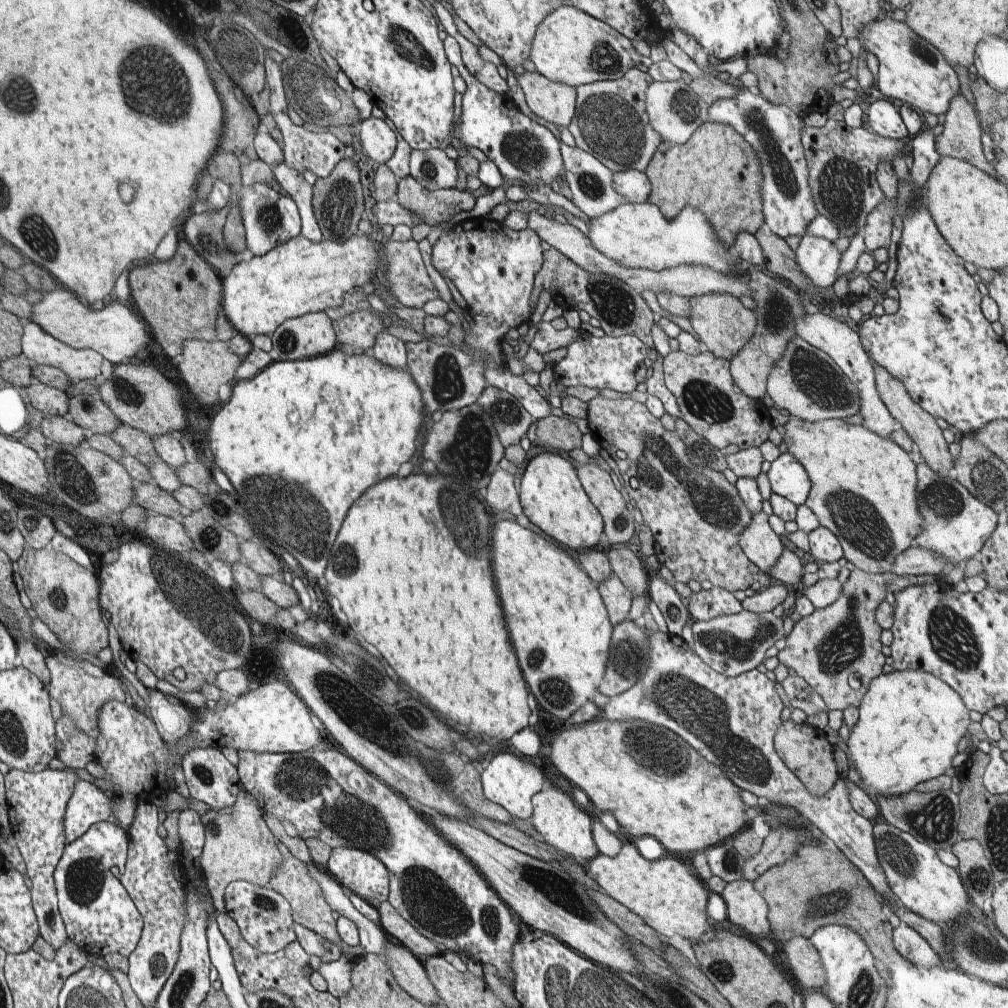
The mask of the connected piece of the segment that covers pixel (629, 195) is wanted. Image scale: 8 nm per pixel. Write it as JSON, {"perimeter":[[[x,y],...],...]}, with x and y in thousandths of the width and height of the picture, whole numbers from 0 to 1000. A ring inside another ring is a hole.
{"perimeter":[[[631,167],[608,171],[608,187],[626,201],[642,201],[646,192],[643,175]]]}

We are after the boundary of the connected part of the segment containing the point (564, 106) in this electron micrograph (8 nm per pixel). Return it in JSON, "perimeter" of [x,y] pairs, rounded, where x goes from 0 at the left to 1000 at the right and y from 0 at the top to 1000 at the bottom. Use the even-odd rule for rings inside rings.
{"perimeter":[[[534,71],[511,76],[520,90],[522,103],[531,114],[554,127],[564,126],[571,114],[571,86],[546,80]]]}

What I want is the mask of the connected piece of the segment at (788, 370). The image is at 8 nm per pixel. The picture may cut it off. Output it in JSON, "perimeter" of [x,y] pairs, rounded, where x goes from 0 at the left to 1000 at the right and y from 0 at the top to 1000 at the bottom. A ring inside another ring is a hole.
{"perimeter":[[[794,333],[784,335],[776,355],[766,365],[761,390],[772,407],[780,406],[788,414],[803,419],[838,416],[853,409],[853,391],[847,379],[836,371],[821,351],[805,343]]]}

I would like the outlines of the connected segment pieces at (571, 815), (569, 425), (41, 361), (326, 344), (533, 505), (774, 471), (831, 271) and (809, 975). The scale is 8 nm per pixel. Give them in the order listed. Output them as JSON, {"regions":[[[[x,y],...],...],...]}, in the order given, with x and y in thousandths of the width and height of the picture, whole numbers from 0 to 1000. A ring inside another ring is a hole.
{"regions":[[[[549,780],[530,788],[528,792],[528,809],[526,816],[540,830],[540,835],[552,842],[556,848],[563,849],[569,854],[580,857],[595,846],[587,829],[587,817],[590,807],[576,803],[563,788]]],[[[545,412],[541,415],[536,415],[532,419],[532,438],[543,444],[550,444],[550,446],[560,446],[564,448],[569,444],[576,444],[577,431],[573,423],[569,421],[569,417],[565,417],[563,412],[554,415],[554,413]]],[[[31,318],[23,324],[20,345],[32,361],[62,367],[72,378],[100,375],[102,354],[96,348],[67,343]]],[[[318,310],[301,313],[300,314],[280,319],[269,332],[271,346],[268,351],[275,358],[294,358],[318,353],[331,348],[333,343],[333,325],[329,325],[329,317]]],[[[531,448],[517,465],[517,471],[515,496],[519,510],[528,520],[562,544],[576,546],[594,541],[599,528],[597,510],[581,491],[569,462],[562,454],[548,448]]],[[[775,450],[760,468],[766,488],[784,496],[790,503],[799,501],[804,488],[804,474],[786,450]]],[[[798,233],[788,249],[792,268],[809,287],[825,286],[835,251],[819,236]]],[[[788,929],[780,937],[773,938],[778,938],[784,962],[798,981],[808,980],[812,983],[817,981],[819,965],[816,964],[812,944],[803,932]]]]}

